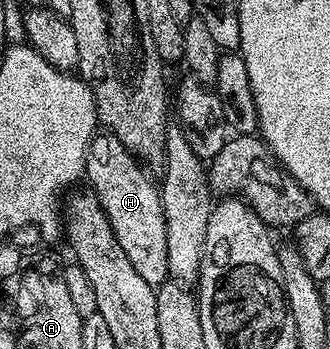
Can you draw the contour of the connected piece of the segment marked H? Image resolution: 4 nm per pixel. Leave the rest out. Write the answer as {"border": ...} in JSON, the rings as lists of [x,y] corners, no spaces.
{"border":[[[100,131],[88,145],[84,171],[102,211],[110,213],[110,221],[114,221],[112,230],[122,235],[126,253],[130,253],[130,263],[138,267],[138,275],[153,287],[163,285],[169,280],[166,237],[162,237],[162,227],[166,227],[166,223],[158,221],[158,207],[162,207],[160,191],[157,182],[148,178],[149,170],[137,161],[134,154],[126,151],[126,147],[122,147],[111,131]]]}

